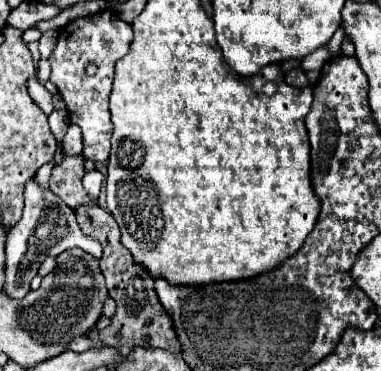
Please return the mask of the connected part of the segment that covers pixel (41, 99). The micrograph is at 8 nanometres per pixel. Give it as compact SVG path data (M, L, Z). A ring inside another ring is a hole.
M29 79L27 87L29 87L29 93L31 93L31 99L37 103L45 115L49 115L54 110L53 95L43 85L39 85L37 79Z

